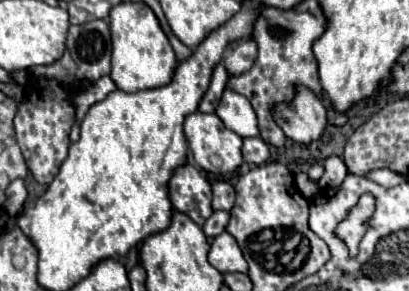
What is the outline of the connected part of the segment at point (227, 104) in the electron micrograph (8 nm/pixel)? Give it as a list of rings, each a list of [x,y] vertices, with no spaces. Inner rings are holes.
[[[225,88],[215,114],[223,120],[223,124],[229,130],[239,134],[241,138],[259,134],[257,114],[255,114],[251,102],[245,96],[241,96],[239,92],[231,90],[231,88]]]

